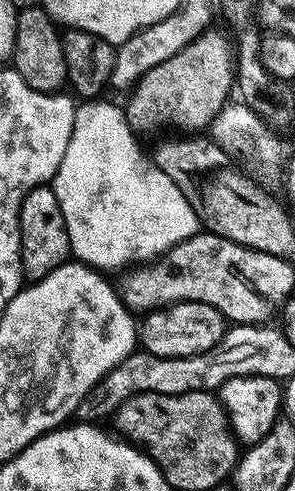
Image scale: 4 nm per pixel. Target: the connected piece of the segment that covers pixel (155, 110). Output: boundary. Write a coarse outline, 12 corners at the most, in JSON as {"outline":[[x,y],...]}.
{"outline":[[208,28],[125,102],[135,132],[203,132],[235,86],[232,39]]}

